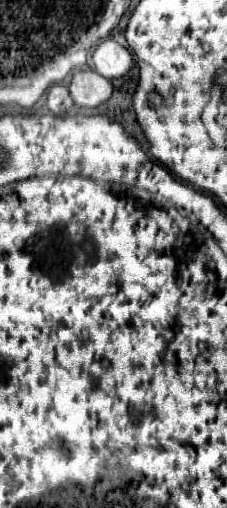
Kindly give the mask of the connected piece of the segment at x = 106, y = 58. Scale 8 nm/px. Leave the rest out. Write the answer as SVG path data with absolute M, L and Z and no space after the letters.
M106 40L96 48L92 62L94 62L98 74L102 74L108 80L126 76L134 66L132 54L124 46L116 44L112 40Z

